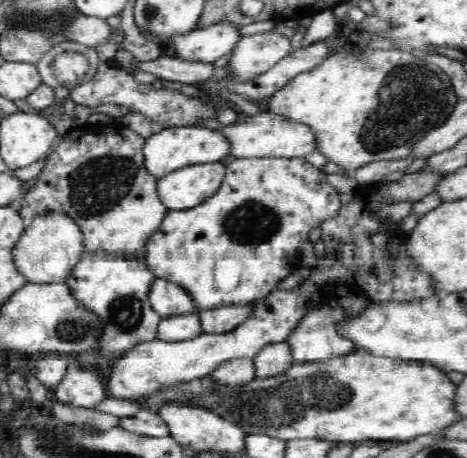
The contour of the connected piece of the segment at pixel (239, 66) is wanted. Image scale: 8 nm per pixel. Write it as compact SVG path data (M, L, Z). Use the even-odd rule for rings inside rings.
M274 31L241 36L232 50L229 60L229 75L235 75L239 82L256 78L270 70L279 60L286 58L291 50L290 39Z

